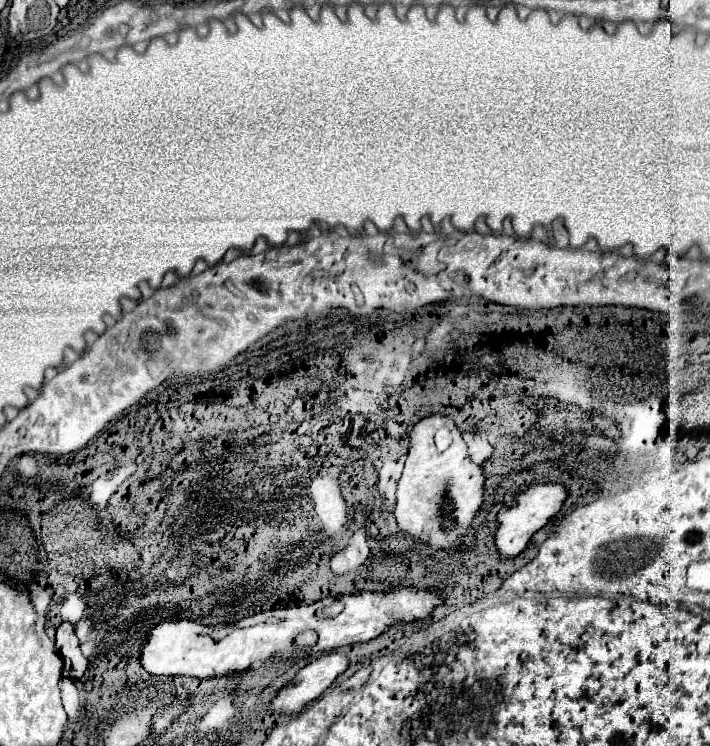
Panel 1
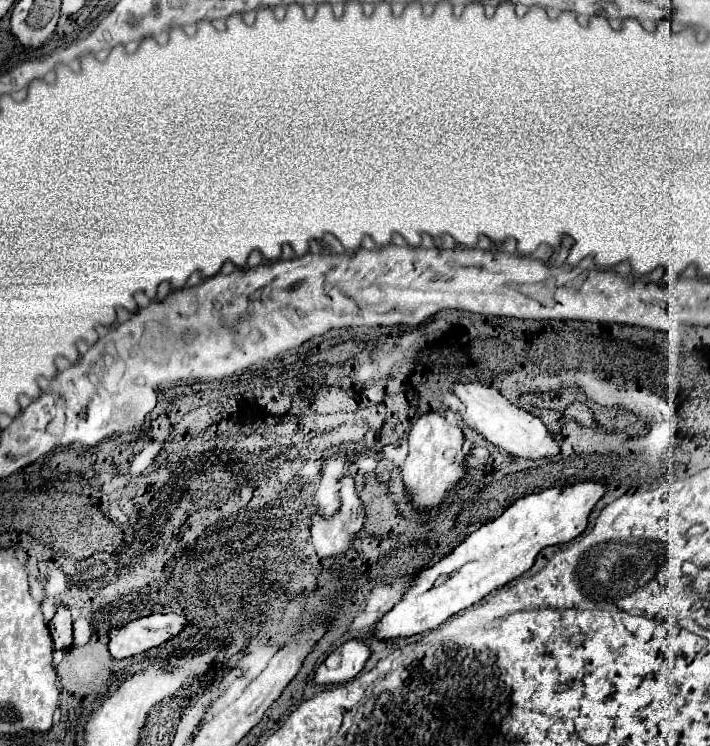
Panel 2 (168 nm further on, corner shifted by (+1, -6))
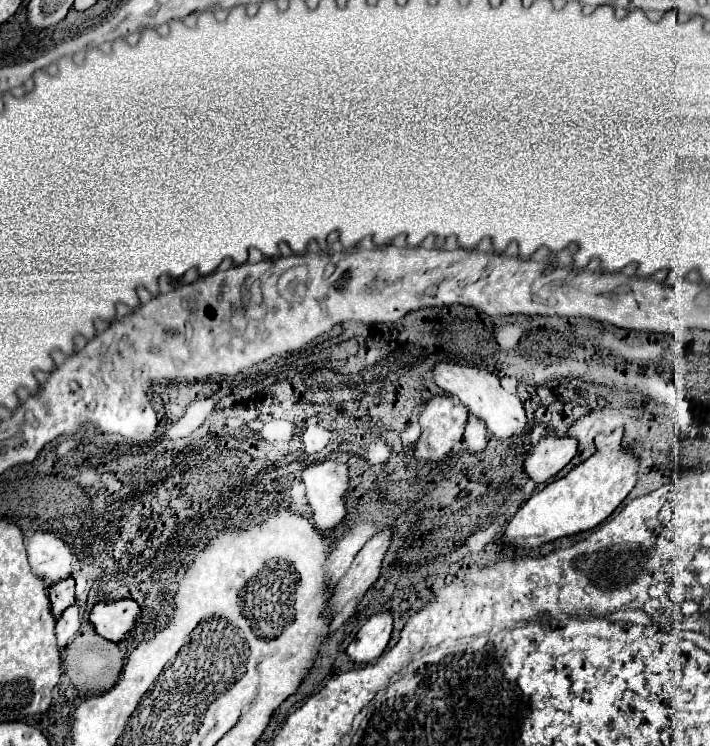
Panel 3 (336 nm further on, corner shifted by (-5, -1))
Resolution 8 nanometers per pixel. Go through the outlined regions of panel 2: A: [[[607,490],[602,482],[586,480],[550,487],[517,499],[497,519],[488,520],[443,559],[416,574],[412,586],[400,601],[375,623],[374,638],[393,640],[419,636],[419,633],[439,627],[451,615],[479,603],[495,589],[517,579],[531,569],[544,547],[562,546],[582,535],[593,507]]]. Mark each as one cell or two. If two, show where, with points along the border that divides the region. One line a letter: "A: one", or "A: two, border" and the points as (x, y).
A: one

